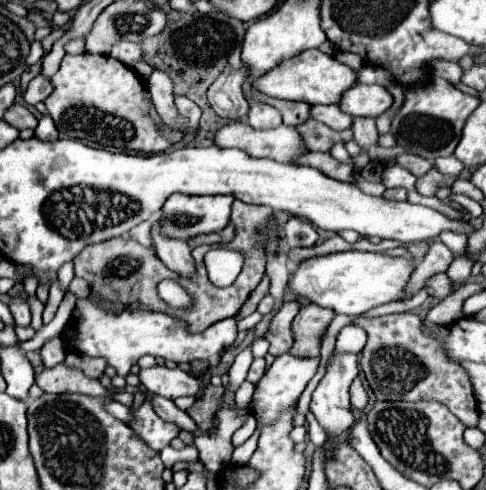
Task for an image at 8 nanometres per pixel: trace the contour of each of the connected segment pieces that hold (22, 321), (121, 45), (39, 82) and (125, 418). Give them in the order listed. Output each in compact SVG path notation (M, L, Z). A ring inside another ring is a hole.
M11 297L9 309L11 309L11 315L15 319L15 325L19 325L19 327L27 327L29 325L31 309L29 309L29 303L23 297Z
M119 41L119 43L113 45L113 49L111 49L111 57L119 59L119 61L125 63L125 65L145 61L145 53L141 51L141 47L135 45L135 43L125 43L125 41Z
M37 75L37 77L29 83L23 99L25 99L27 105L37 105L39 101L45 101L51 93L53 93L51 81L49 81L47 77L43 77L43 75Z
M113 401L107 404L105 408L108 413L125 423L129 423L133 420L130 408L119 402Z

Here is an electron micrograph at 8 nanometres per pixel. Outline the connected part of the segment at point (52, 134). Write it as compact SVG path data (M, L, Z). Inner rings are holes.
M49 115L41 117L41 121L39 121L37 129L35 129L35 137L41 139L41 141L55 141L59 137L59 133L55 129L55 123L53 123L53 119Z

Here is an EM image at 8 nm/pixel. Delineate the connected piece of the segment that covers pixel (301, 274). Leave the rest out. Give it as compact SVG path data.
M343 251L331 253L323 257L313 257L303 261L293 279L289 281L289 289L297 297L307 297L309 301L319 303L321 307L329 307L335 313L343 315L363 315L373 307L401 301L405 297L405 287L415 271L415 261L407 257L389 257L383 253L369 251Z

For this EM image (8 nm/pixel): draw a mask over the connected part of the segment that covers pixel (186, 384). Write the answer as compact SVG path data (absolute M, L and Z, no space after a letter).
M155 365L149 369L139 369L137 375L149 393L163 395L167 399L177 399L183 395L199 395L201 391L199 379L181 371L179 367Z

